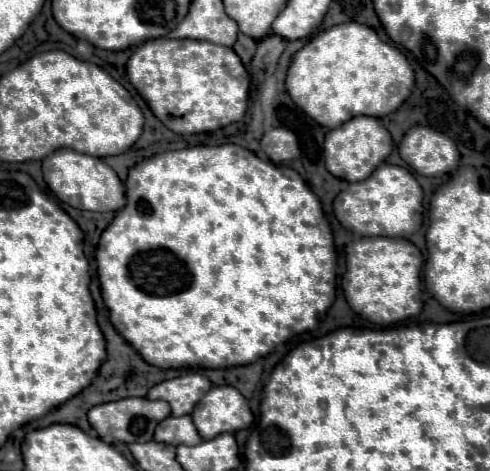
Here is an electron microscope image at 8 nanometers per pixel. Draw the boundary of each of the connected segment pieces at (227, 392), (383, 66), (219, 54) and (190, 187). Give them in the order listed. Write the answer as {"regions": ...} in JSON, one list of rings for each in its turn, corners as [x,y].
{"regions":[[[[213,386],[199,400],[191,418],[205,440],[223,432],[245,430],[253,424],[253,412],[247,400],[233,386]]],[[[359,22],[337,24],[319,32],[291,60],[287,92],[319,126],[331,130],[355,116],[387,116],[409,96],[415,82],[407,56],[377,38],[377,32]]],[[[157,38],[143,42],[127,62],[127,76],[135,90],[149,102],[153,114],[177,134],[201,134],[213,132],[227,124],[239,122],[247,110],[249,94],[249,72],[233,48],[219,46],[205,40],[175,40]]],[[[237,144],[220,146],[198,145],[173,152],[157,154],[129,170],[125,180],[127,204],[111,220],[111,224],[101,234],[97,246],[97,272],[101,282],[101,294],[109,308],[109,320],[115,330],[129,340],[129,344],[159,368],[231,368],[241,364],[251,364],[267,356],[277,344],[289,340],[293,334],[315,330],[321,316],[335,300],[335,264],[337,248],[333,240],[331,226],[323,220],[321,202],[305,184],[305,180],[291,168],[285,166],[285,172],[271,162],[261,160],[247,148]]]]}

